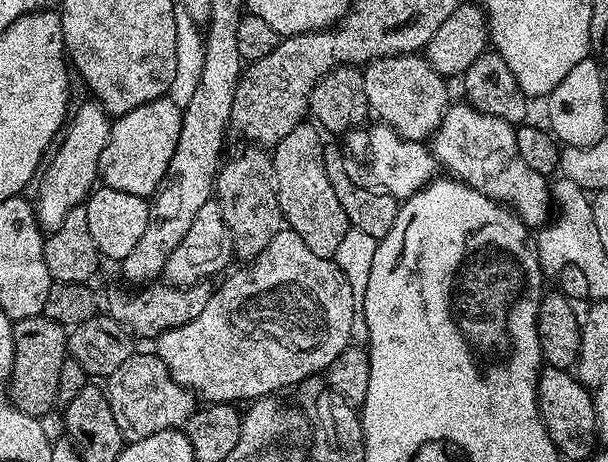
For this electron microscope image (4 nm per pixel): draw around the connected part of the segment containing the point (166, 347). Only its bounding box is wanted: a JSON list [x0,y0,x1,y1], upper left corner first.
[156,228,356,404]

